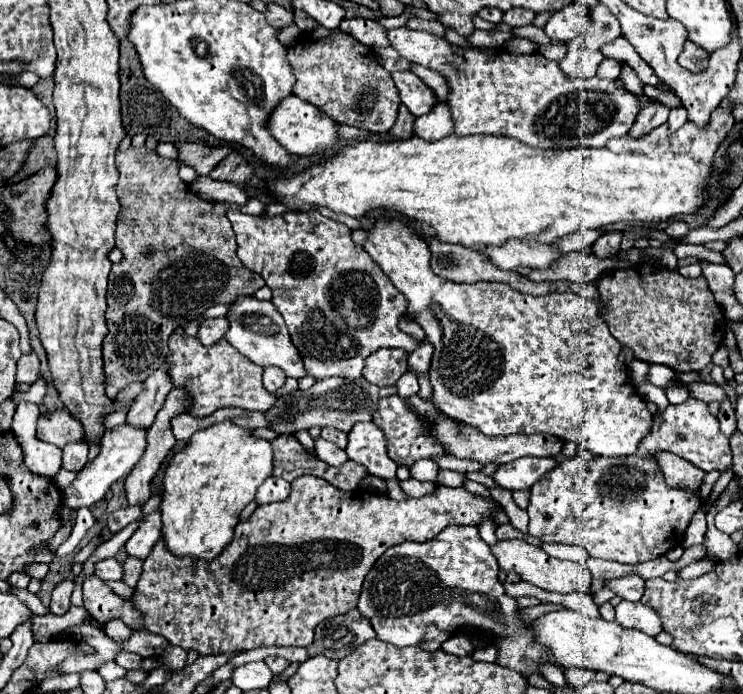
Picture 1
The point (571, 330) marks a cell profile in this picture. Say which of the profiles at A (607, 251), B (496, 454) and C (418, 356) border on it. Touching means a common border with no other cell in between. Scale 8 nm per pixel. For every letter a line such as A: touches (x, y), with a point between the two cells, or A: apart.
A: apart
B: touches (501, 435)
C: touches (431, 355)

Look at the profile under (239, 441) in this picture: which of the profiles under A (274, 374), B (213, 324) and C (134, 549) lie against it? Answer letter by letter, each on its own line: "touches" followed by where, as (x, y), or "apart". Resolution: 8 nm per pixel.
A: apart
B: apart
C: touches (161, 523)

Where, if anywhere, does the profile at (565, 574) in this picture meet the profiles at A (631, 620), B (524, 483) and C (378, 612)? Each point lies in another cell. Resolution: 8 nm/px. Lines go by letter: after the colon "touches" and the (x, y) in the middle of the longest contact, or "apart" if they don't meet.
A: apart
B: apart
C: touches (495, 557)

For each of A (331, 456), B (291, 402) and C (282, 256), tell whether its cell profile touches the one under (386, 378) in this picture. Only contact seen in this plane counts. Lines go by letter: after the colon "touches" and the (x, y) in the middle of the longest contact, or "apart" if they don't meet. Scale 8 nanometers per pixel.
A: apart
B: touches (369, 381)
C: touches (378, 349)

